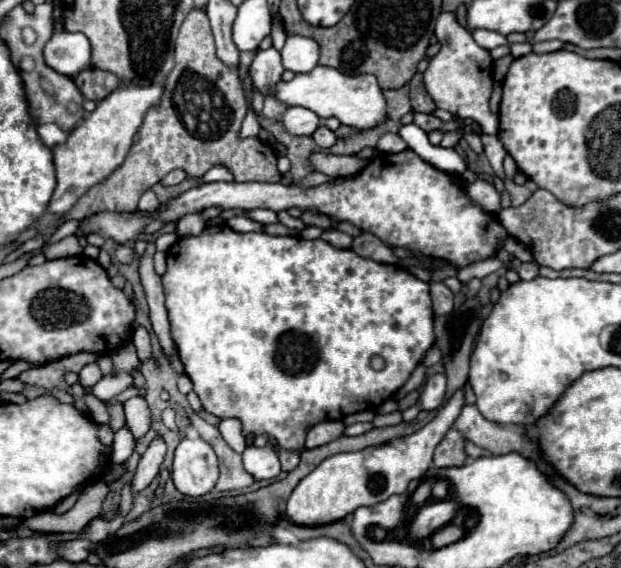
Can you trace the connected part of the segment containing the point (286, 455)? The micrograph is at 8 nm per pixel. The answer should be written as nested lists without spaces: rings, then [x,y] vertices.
[[[280,448],[280,462],[282,462],[282,468],[286,470],[286,472],[290,472],[290,470],[294,470],[296,466],[298,466],[298,460],[300,460],[300,454],[296,452],[296,450],[284,450],[284,448]]]

